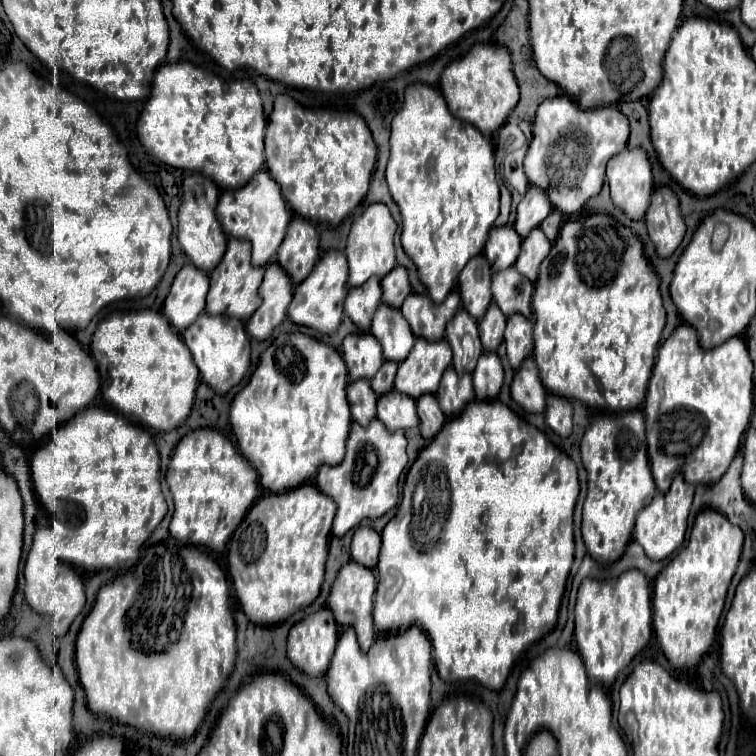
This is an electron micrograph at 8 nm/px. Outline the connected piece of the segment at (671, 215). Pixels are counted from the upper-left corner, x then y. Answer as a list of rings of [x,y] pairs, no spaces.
[[[658,187],[652,195],[652,203],[644,219],[658,255],[670,257],[686,233],[678,195],[670,187]]]

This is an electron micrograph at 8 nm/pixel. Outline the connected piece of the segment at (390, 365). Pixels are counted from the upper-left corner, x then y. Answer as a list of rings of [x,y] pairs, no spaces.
[[[384,361],[382,363],[382,367],[374,375],[374,379],[370,381],[372,389],[376,391],[376,395],[382,395],[382,393],[388,393],[388,391],[394,389],[396,373],[398,373],[398,363],[396,361]]]

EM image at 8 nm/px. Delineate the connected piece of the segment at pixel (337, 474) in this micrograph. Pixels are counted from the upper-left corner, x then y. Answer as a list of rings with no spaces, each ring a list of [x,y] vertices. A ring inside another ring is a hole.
[[[374,419],[368,427],[352,423],[350,437],[346,441],[346,457],[338,465],[322,465],[316,475],[316,485],[328,495],[338,511],[334,517],[332,535],[342,537],[350,529],[358,527],[362,519],[376,519],[388,513],[398,503],[398,479],[406,467],[406,437],[404,431],[388,431],[382,421]]]

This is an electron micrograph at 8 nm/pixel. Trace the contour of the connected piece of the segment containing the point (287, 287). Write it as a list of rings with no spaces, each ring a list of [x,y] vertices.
[[[274,261],[266,265],[264,279],[258,291],[262,303],[244,323],[250,337],[254,337],[256,341],[264,341],[266,337],[270,337],[274,327],[280,325],[286,317],[286,309],[292,301],[292,291],[294,285],[290,285],[290,277],[286,277],[286,273],[282,273],[282,269],[274,265]]]

